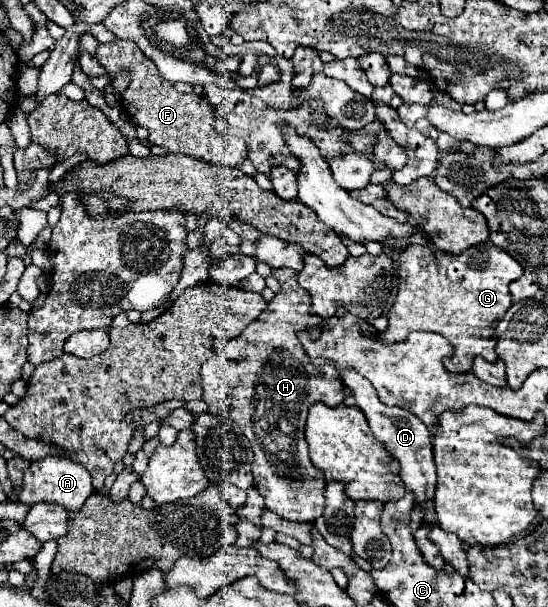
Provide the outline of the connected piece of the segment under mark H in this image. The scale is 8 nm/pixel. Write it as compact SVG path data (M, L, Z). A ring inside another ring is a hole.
M278 268L278 270L272 272L272 276L282 284L282 292L276 294L276 296L268 302L266 309L261 313L256 322L248 324L246 330L244 330L240 336L232 338L222 352L218 352L216 356L212 356L208 362L202 364L202 388L204 388L202 400L208 404L208 412L210 412L210 414L212 414L212 412L226 412L236 424L240 424L240 428L242 428L244 434L248 436L248 440L250 440L250 444L252 444L252 448L254 448L254 464L252 464L254 486L256 486L258 492L264 496L266 508L274 510L278 516L282 516L282 518L286 518L286 520L294 520L294 522L314 522L314 520L320 518L322 512L324 512L324 484L326 484L326 482L324 482L322 472L310 462L308 444L306 444L306 440L304 440L304 424L306 424L308 408L310 408L314 402L330 402L330 406L338 406L338 404L344 400L344 394L342 394L342 388L344 388L344 386L342 386L342 380L340 380L338 372L336 372L330 364L320 364L320 366L312 364L310 358L306 356L300 340L298 340L298 332L308 328L310 322L320 323L323 319L317 315L312 315L310 312L310 296L308 296L308 292L304 292L304 288L300 288L300 284L296 282L296 272L290 270L290 268ZM268 360L290 360L290 362L288 362L288 366L284 366L284 364L270 364Z

